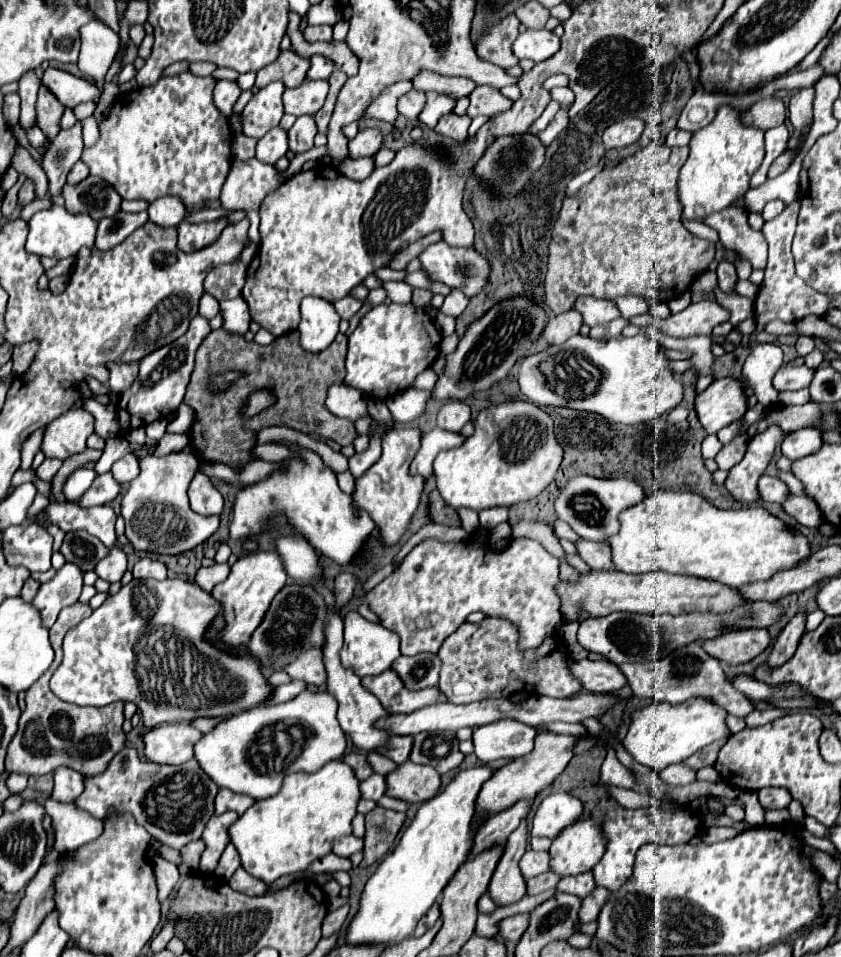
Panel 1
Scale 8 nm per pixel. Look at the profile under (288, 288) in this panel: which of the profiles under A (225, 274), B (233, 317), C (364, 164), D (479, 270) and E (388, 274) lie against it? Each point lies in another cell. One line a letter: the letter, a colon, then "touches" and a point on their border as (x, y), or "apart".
A: touches (244, 281)
B: touches (247, 306)
C: touches (353, 178)
D: touches (456, 245)
E: touches (380, 268)

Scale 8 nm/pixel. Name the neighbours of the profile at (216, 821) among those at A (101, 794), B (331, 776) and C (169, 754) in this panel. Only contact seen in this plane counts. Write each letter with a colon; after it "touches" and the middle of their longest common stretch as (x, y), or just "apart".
A: touches (205, 825)
B: touches (230, 827)
C: apart

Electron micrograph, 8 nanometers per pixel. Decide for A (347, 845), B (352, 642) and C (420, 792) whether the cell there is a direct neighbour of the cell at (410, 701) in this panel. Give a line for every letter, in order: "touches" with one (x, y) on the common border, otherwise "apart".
A: apart
B: touches (375, 674)
C: apart

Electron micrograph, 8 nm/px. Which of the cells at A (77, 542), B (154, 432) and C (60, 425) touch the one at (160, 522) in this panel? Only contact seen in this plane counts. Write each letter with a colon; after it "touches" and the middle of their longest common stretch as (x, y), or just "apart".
A: apart
B: apart
C: apart

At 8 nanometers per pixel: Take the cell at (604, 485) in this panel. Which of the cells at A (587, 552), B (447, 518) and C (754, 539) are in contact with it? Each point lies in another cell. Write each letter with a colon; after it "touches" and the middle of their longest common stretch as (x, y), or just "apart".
A: touches (594, 541)
B: apart
C: touches (620, 515)

